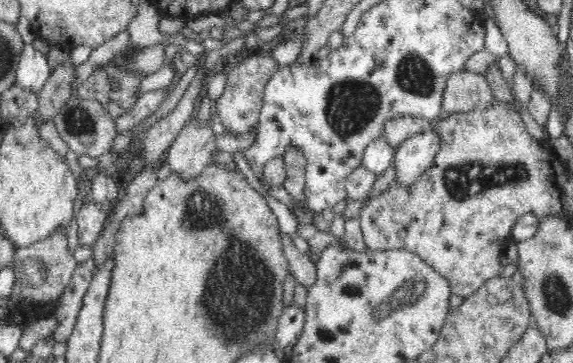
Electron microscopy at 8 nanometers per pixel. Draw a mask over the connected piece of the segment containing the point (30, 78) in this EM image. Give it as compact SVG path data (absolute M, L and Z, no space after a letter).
M25 44L16 70L16 85L38 94L50 74L48 56L38 52L32 44Z

